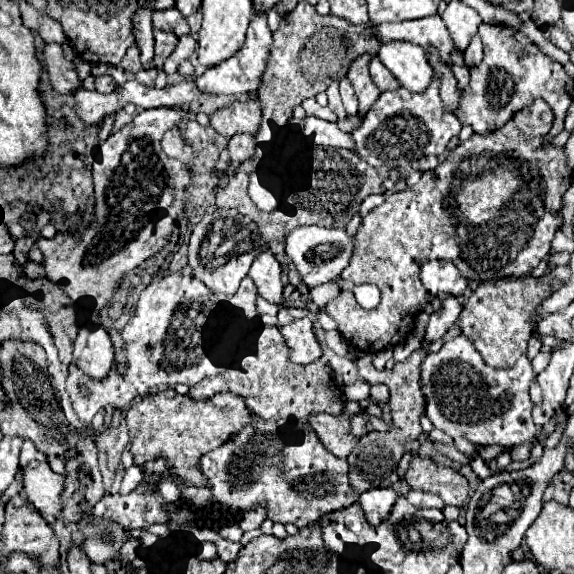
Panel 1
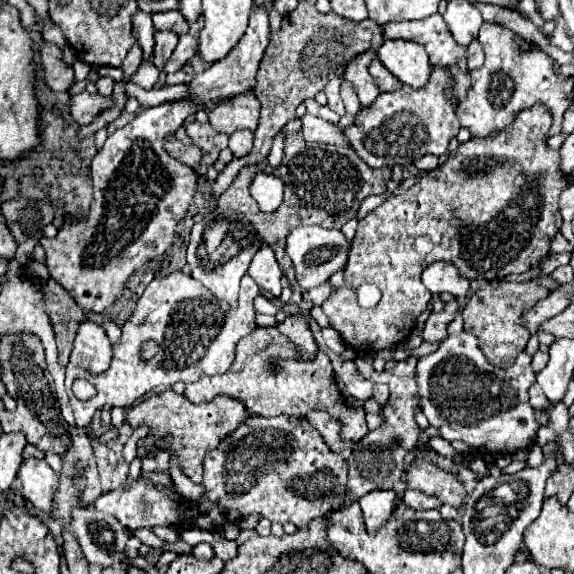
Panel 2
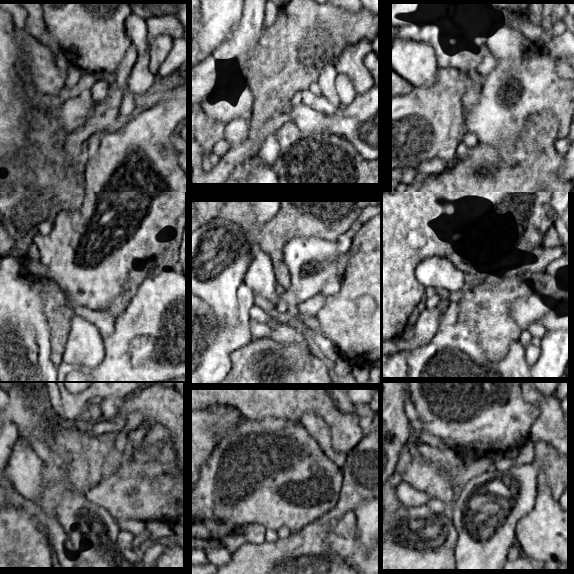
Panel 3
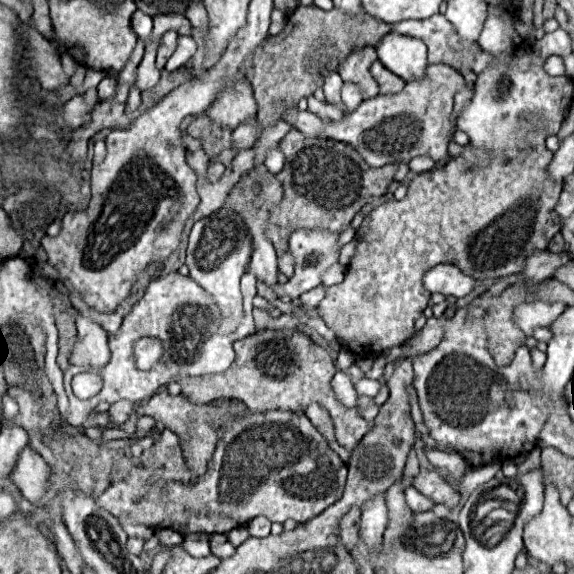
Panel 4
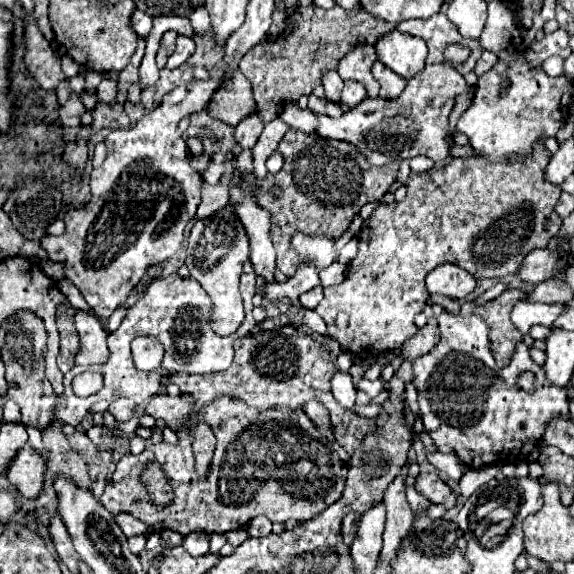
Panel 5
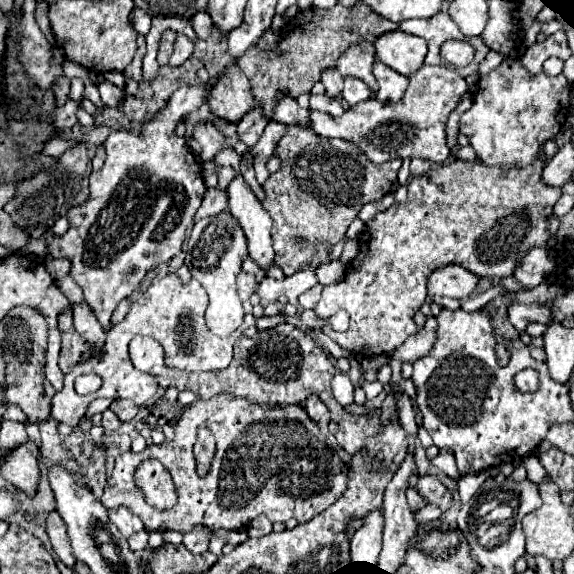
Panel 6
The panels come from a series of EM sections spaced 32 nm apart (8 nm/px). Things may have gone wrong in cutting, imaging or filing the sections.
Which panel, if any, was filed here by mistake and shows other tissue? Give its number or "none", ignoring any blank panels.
none

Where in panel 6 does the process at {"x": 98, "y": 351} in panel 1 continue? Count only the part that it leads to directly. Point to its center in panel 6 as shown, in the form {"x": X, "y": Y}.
{"x": 87, "y": 326}

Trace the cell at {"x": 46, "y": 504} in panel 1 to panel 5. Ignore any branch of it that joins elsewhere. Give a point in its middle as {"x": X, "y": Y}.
{"x": 26, "y": 473}

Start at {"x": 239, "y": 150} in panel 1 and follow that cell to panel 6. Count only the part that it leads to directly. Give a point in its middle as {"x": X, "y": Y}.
{"x": 253, "y": 125}

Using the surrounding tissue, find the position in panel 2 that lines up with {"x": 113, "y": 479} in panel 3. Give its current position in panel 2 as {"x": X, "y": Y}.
{"x": 122, "y": 486}

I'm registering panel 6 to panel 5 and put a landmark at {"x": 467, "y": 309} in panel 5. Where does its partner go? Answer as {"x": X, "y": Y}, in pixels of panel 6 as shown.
{"x": 467, "y": 309}

